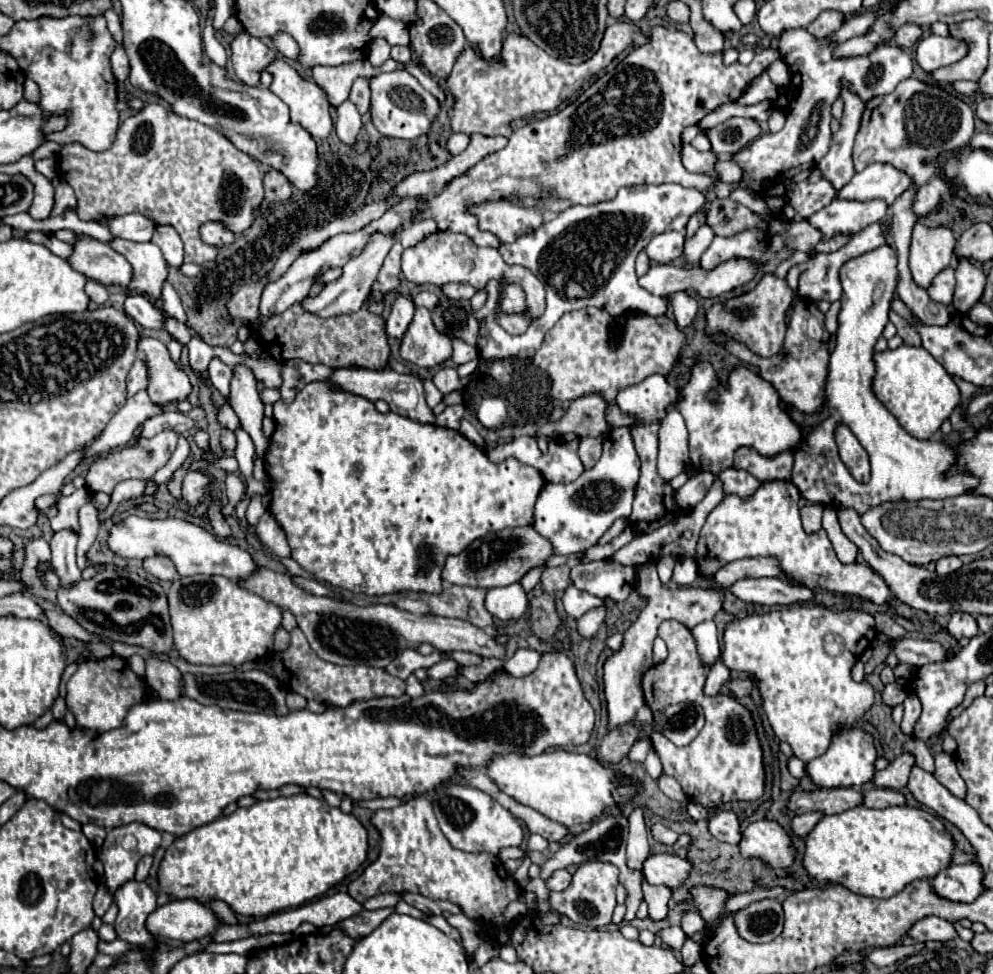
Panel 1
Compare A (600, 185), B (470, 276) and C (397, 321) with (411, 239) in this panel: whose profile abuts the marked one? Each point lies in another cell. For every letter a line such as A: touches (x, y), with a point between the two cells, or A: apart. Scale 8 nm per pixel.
A: touches (429, 218)
B: touches (421, 240)
C: apart

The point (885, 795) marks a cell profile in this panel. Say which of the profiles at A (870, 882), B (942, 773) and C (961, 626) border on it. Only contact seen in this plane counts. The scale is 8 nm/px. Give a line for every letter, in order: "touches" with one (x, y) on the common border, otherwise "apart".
A: touches (885, 807)
B: apart
C: apart

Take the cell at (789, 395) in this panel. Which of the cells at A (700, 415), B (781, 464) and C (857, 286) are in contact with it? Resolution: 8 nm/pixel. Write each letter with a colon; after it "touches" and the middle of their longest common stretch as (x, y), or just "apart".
A: touches (771, 384)
B: apart
C: touches (825, 377)

